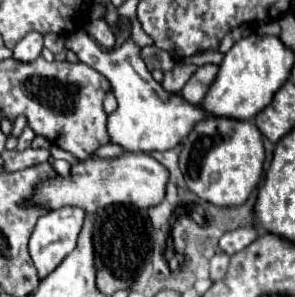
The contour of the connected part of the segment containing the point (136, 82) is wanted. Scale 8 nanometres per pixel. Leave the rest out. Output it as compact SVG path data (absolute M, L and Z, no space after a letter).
M77 30L75 34L67 36L65 46L71 48L83 64L95 68L109 78L119 108L109 116L107 132L111 136L111 142L121 144L127 152L163 152L175 148L205 116L201 104L187 106L187 102L183 102L179 94L167 94L167 90L163 90L163 86L153 80L153 76L145 68L145 62L139 56L141 48L137 48L131 40L127 40L121 48L107 52L105 48L97 46L97 42L85 30Z

